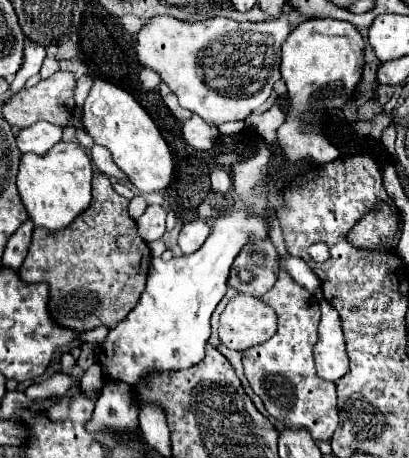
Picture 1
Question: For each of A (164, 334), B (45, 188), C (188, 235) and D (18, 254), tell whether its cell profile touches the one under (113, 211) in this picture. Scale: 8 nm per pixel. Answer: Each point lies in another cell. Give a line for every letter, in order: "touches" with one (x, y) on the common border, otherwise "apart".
A: touches (139, 298)
B: touches (77, 216)
C: apart
D: touches (27, 250)

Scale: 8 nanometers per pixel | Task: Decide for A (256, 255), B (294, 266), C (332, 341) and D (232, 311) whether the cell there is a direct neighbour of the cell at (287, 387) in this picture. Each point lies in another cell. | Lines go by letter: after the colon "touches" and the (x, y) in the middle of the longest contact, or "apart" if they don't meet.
A: touches (278, 265)
B: touches (294, 279)
C: touches (315, 344)
D: touches (276, 329)

